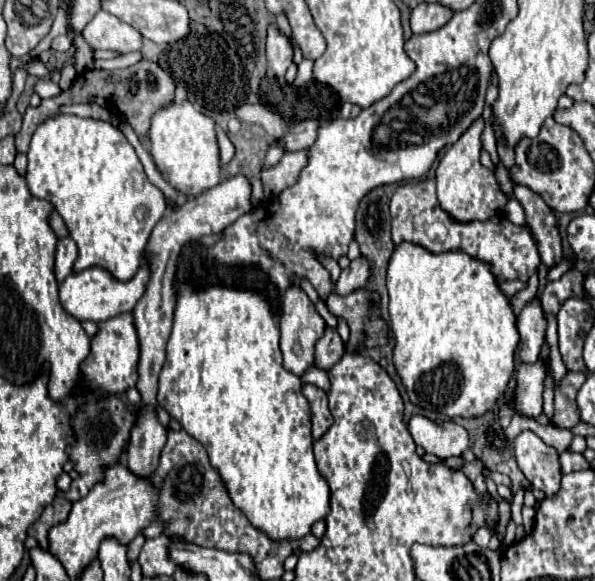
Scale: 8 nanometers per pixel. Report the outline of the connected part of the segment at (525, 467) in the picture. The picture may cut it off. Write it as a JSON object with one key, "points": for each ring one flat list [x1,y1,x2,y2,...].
{"points":[[522,431,514,441,512,449,524,477,534,489,544,491,546,499,560,491,560,459,558,451,546,445,536,433]]}

